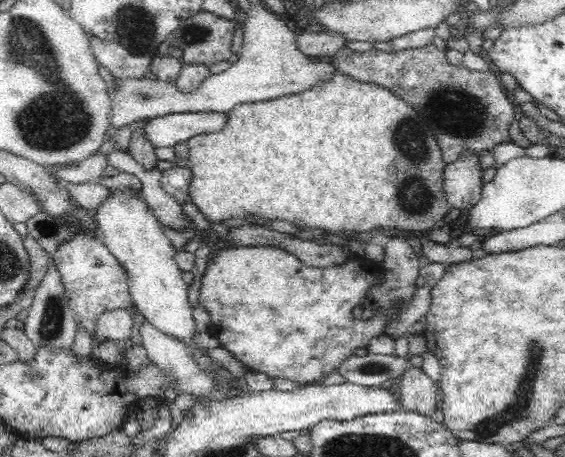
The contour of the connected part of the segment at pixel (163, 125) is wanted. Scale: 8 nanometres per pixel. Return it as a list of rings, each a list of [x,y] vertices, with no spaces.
[[[179,113],[150,119],[142,129],[154,148],[187,142],[193,135],[217,131],[226,124],[224,113]]]

